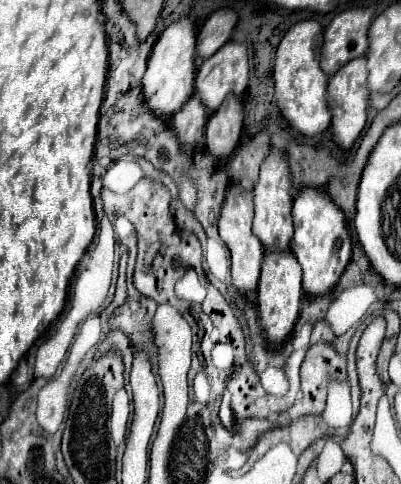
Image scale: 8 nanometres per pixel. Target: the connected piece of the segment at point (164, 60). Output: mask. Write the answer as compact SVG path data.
M181 16L163 30L163 34L151 50L147 70L143 76L143 96L149 108L163 118L169 118L173 112L177 112L177 108L185 104L185 98L189 98L195 92L195 40L197 28L193 20L189 16Z

